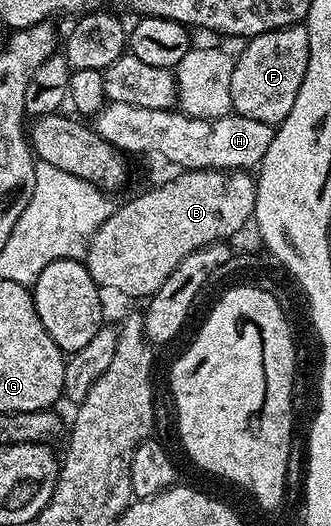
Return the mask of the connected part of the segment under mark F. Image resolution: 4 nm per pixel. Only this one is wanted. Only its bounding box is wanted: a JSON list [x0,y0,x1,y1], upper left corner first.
[229,23,309,126]

